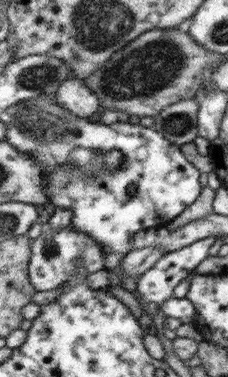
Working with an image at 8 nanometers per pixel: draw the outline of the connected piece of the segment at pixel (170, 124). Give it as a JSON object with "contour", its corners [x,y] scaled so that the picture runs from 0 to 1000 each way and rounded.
{"contour":[[[855,260],[785,265],[675,305],[662,342],[724,363],[750,382],[820,390],[868,363],[860,305]]]}

